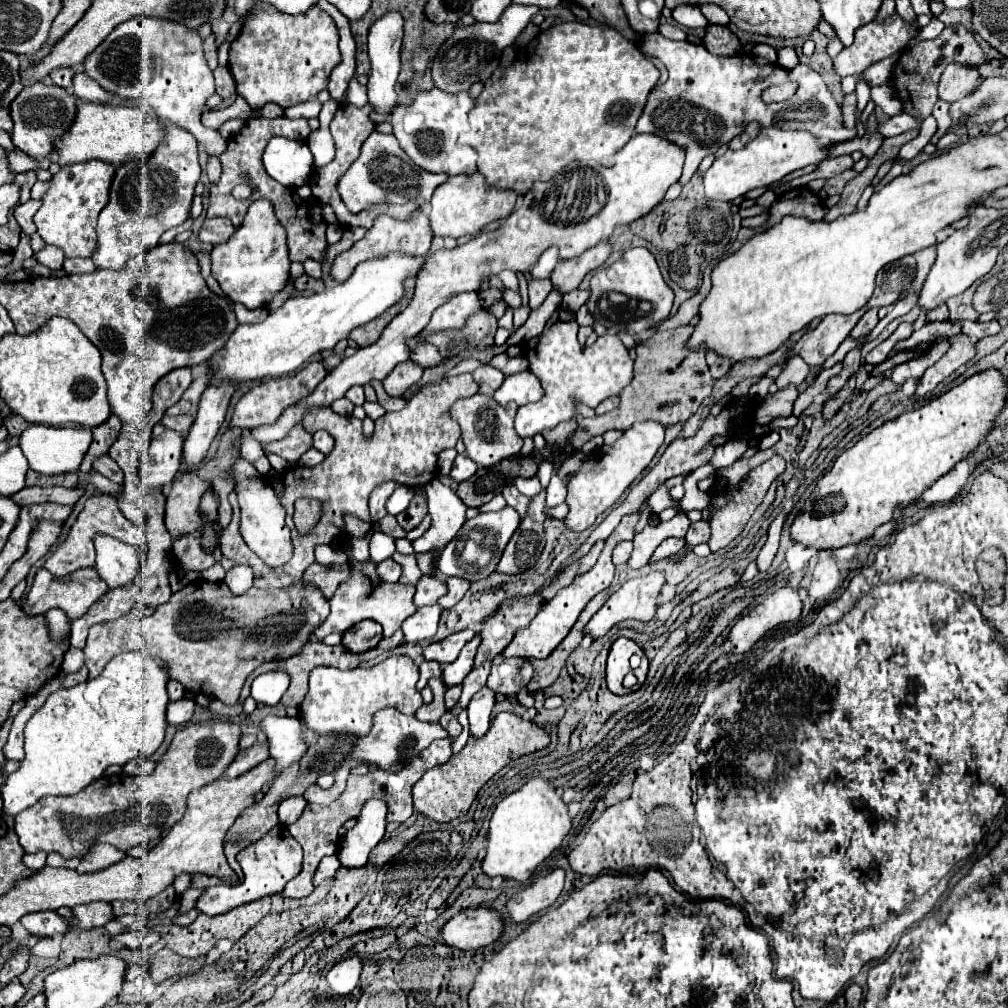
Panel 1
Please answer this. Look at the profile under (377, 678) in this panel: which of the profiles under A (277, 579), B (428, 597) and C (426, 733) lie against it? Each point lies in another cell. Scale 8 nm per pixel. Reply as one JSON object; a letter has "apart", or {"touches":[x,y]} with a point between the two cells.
{"A":"apart","B":"apart","C":{"touches":[382,709]}}

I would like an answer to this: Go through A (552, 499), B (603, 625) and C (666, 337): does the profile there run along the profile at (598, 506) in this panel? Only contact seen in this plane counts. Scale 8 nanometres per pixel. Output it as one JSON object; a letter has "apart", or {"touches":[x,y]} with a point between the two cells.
{"A":{"touches":[566,491]},"B":"apart","C":{"touches":[645,421]}}

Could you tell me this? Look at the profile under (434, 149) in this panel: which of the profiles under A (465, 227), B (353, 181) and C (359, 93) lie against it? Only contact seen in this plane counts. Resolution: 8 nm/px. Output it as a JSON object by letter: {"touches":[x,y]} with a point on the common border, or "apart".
{"A":{"touches":[463,173]},"B":{"touches":[413,162]},"C":"apart"}

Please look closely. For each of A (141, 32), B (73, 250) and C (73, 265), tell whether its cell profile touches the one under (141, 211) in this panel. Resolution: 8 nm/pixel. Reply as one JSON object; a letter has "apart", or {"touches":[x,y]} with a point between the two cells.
{"A":{"touches":[183,129]},"B":{"touches":[101,210]},"C":{"touches":[94,263]}}

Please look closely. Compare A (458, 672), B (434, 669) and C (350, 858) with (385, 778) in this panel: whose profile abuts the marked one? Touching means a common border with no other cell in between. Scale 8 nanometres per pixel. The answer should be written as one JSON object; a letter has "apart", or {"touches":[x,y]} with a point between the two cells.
{"A":"apart","B":"apart","C":{"touches":[379,799]}}

